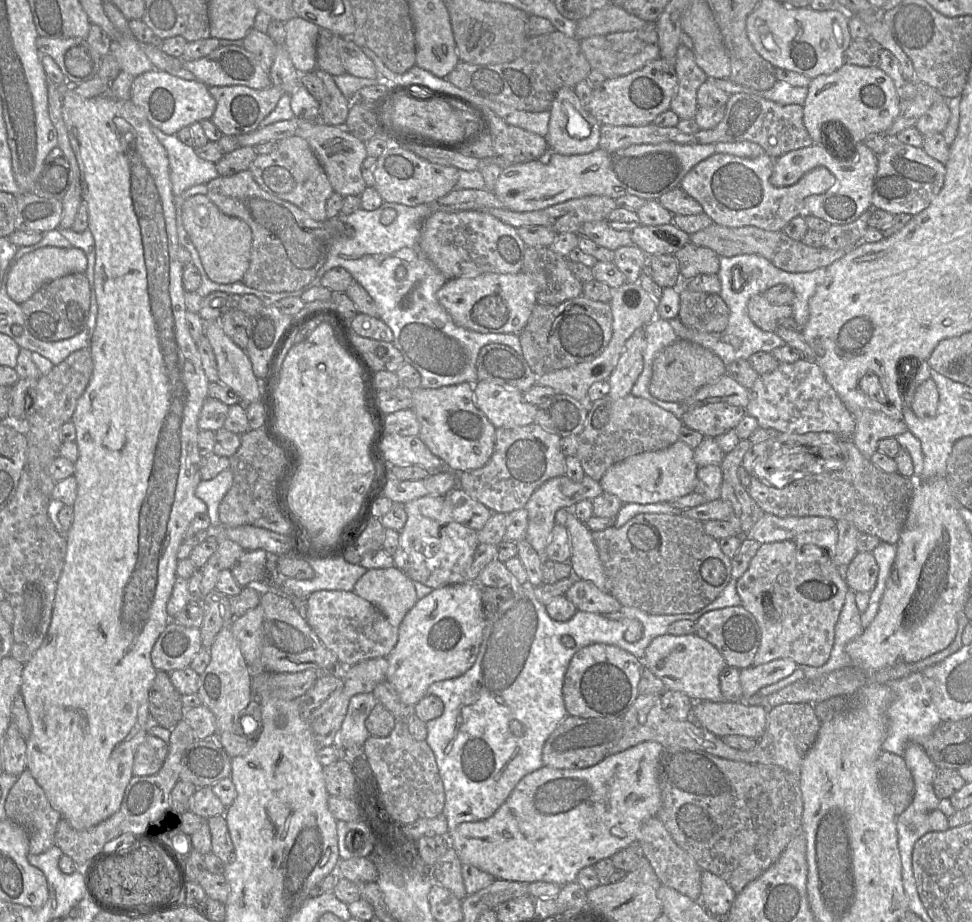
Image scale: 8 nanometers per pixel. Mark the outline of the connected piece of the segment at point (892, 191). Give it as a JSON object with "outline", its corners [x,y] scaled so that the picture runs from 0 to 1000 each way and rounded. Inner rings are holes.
{"outline":[[[916,152],[909,164],[902,168],[902,185],[898,195],[898,227],[910,228],[918,233],[938,234],[953,227],[971,201],[973,181],[956,169],[949,159],[940,159]]]}

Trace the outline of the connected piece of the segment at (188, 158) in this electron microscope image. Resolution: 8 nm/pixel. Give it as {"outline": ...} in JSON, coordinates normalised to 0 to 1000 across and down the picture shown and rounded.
{"outline":[[[158,137],[156,143],[172,165],[179,213],[198,202],[213,200],[225,191],[221,177],[204,170],[201,161],[187,155],[180,145],[170,145]]]}

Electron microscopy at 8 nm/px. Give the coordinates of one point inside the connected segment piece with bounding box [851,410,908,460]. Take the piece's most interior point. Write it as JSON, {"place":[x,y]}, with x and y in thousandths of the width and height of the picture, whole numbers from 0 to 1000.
{"place":[896,462]}

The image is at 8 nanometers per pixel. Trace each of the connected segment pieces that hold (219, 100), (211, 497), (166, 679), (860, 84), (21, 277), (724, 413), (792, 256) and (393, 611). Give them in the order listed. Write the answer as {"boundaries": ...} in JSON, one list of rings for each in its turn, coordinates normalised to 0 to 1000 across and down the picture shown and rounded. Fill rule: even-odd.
{"boundaries":[[[[251,92],[215,93],[214,99],[222,110],[216,130],[230,146],[250,146],[264,141],[269,131],[282,119],[292,102],[282,92],[272,97],[259,97]]],[[[234,508],[219,520],[207,521],[201,530],[201,537],[213,548],[217,570],[227,568],[224,557],[225,547],[239,524],[240,513],[237,508]]],[[[162,728],[153,748],[152,768],[163,787],[173,792],[178,791],[187,781],[190,769],[186,753],[176,741],[174,730]]],[[[868,68],[855,80],[835,85],[826,113],[826,134],[836,155],[845,156],[855,139],[866,142],[865,164],[871,154],[887,154],[896,144],[908,144],[925,124],[926,107],[919,87],[903,72],[888,73]]],[[[43,268],[23,278],[16,285],[12,281],[7,296],[7,319],[14,328],[22,330],[47,307],[70,297],[86,296],[88,292],[90,279],[84,270],[77,268]]],[[[736,436],[704,445],[701,456],[704,462],[718,467],[724,474],[736,475],[756,465],[766,449],[767,445],[762,440]]],[[[737,242],[711,254],[709,261],[717,267],[728,268],[736,272],[739,278],[744,279],[779,275],[789,281],[797,290],[815,296],[833,295],[844,290],[850,291],[874,271],[833,268],[824,261],[814,259],[805,249],[789,251],[777,245],[746,246]]],[[[406,614],[378,618],[363,643],[386,656],[405,680],[430,652],[425,630]]]]}

